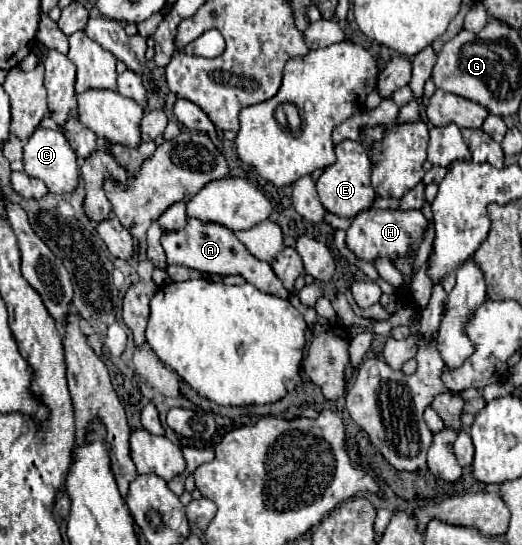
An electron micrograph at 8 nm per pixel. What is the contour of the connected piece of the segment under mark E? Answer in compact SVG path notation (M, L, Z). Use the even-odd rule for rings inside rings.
M341 141L335 145L337 161L327 167L321 177L317 179L317 193L321 199L321 205L339 217L355 217L357 213L371 207L375 199L375 191L371 187L369 175L371 175L371 159L369 151L359 141Z

